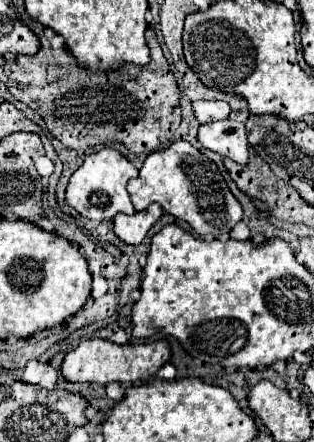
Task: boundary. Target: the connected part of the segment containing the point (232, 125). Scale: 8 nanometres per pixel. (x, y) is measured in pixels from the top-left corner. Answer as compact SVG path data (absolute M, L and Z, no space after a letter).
M226 119L226 121L214 121L200 125L198 141L222 157L228 157L236 161L238 165L248 163L248 135L244 129L244 123Z

